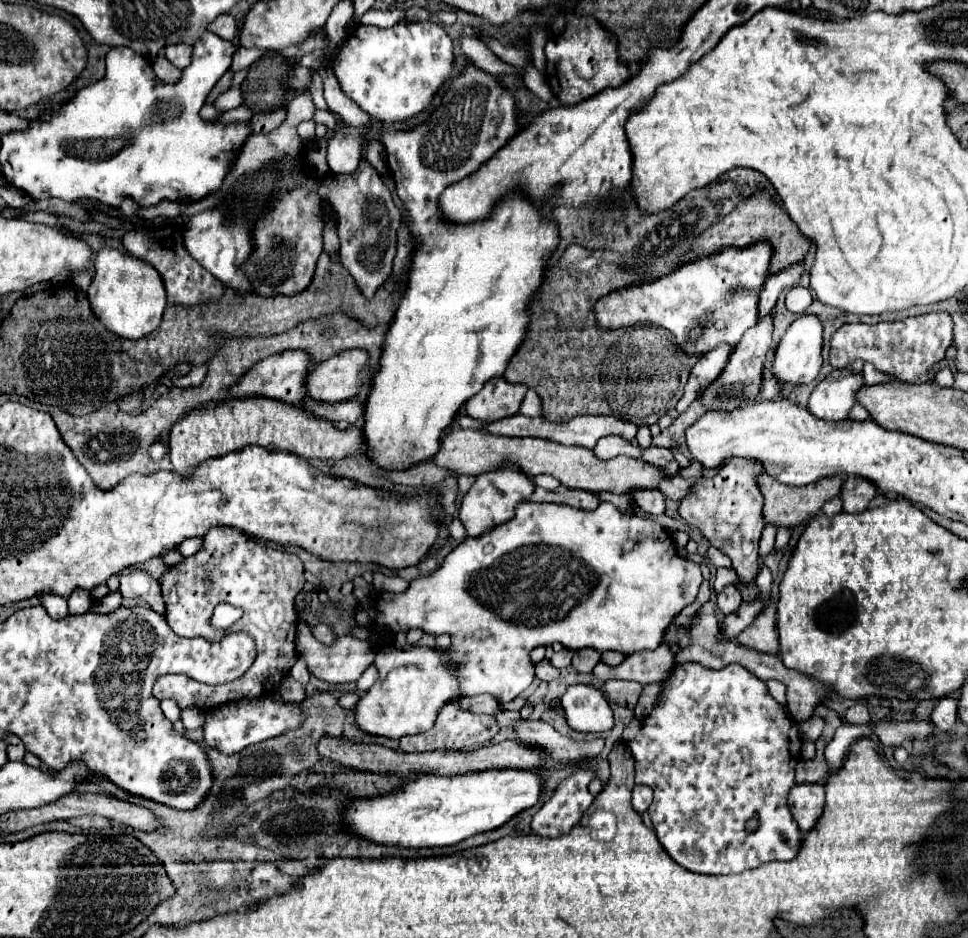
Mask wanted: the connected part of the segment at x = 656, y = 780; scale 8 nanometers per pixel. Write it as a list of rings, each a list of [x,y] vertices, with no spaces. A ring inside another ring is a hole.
[[[699,663],[677,665],[667,679],[667,689],[663,693],[661,705],[653,709],[653,713],[643,721],[641,731],[635,735],[633,741],[629,741],[629,749],[635,757],[635,783],[653,789],[653,803],[649,805],[649,815],[655,825],[657,839],[663,845],[663,849],[669,853],[669,857],[687,871],[703,873],[703,875],[729,875],[729,873],[741,873],[745,869],[755,869],[765,861],[791,861],[799,853],[801,837],[803,837],[787,803],[787,795],[795,783],[795,765],[797,765],[797,755],[793,753],[791,747],[801,747],[801,735],[797,723],[791,721],[785,715],[785,709],[769,695],[767,685],[761,683],[757,677],[753,677],[753,673],[749,673],[745,667],[727,665],[723,671],[721,669],[713,671]],[[753,813],[759,815],[759,829],[755,833],[747,833],[745,823],[747,819],[751,819]]]

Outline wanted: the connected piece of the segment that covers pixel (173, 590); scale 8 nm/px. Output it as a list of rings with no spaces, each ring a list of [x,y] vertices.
[[[211,527],[203,535],[203,545],[191,557],[185,557],[177,565],[165,569],[159,579],[165,599],[165,619],[169,627],[181,637],[205,637],[207,641],[223,639],[225,631],[211,627],[213,609],[219,603],[243,607],[243,617],[231,627],[231,631],[247,631],[257,643],[257,659],[245,677],[225,685],[203,685],[184,674],[167,674],[153,685],[157,699],[171,697],[181,709],[211,709],[243,697],[269,695],[279,689],[279,681],[291,671],[297,661],[295,651],[295,595],[303,589],[303,563],[297,555],[269,545],[255,543],[239,529]]]

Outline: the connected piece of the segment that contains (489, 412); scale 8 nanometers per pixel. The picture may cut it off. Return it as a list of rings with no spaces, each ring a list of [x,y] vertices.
[[[501,377],[485,383],[485,387],[465,403],[465,413],[481,423],[493,423],[519,413],[525,397],[525,385],[509,385]]]

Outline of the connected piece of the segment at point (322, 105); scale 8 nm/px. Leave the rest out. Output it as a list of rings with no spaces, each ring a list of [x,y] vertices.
[[[313,76],[308,92],[310,93],[317,109],[329,111],[329,107],[327,107],[326,101],[323,97],[322,83],[318,76]]]

